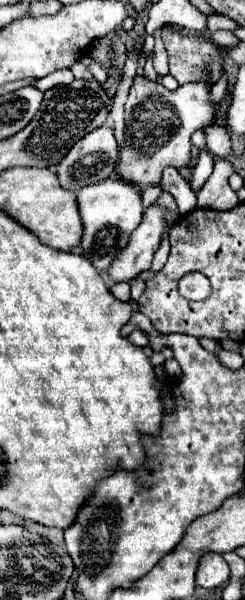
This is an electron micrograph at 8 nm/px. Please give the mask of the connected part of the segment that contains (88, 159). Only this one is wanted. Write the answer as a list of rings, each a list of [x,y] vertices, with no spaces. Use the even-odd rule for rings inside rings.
[[[99,127],[93,133],[85,135],[81,141],[77,141],[69,153],[61,159],[61,165],[57,165],[57,177],[65,189],[79,191],[85,185],[93,185],[97,181],[103,181],[105,177],[111,177],[115,171],[115,163],[119,157],[119,147],[113,135],[113,129]]]

